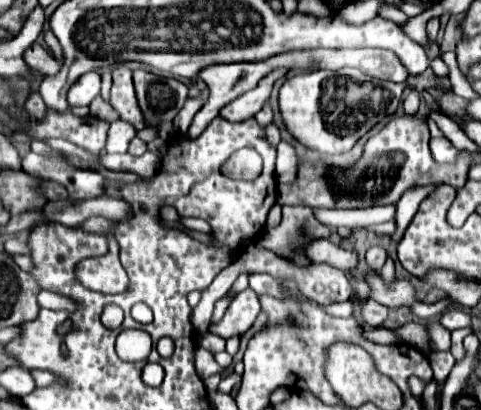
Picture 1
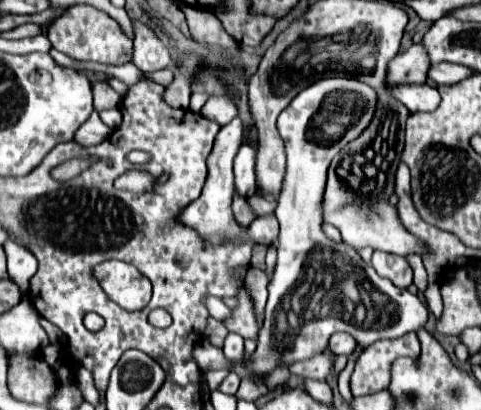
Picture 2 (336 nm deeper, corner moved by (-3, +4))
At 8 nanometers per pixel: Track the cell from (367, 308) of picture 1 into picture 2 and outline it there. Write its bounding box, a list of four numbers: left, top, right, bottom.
[327,333,355,357]

